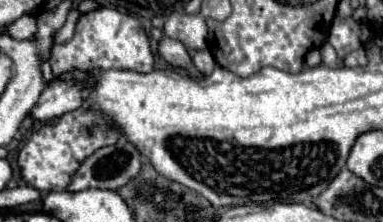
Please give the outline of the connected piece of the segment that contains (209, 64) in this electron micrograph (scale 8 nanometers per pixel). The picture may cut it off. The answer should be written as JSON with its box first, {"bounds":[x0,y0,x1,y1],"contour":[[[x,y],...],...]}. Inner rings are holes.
{"bounds":[193,51,215,75],"contour":[[[195,51],[195,55],[193,55],[193,63],[195,63],[195,67],[201,71],[201,73],[205,73],[205,75],[209,75],[213,69],[215,69],[215,59],[213,59],[213,55],[209,53],[209,51]]]}

